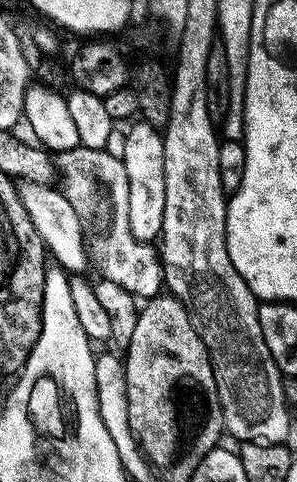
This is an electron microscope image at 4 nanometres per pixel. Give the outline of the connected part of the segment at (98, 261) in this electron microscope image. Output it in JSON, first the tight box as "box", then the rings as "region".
{"box":[54,147,164,301],"region":[[[75,147],[71,151],[60,151],[54,156],[54,170],[58,178],[63,178],[61,190],[63,196],[73,205],[73,213],[77,213],[77,221],[81,225],[83,234],[83,248],[87,250],[87,258],[97,270],[103,274],[102,278],[108,283],[127,290],[136,300],[146,301],[160,294],[164,286],[163,265],[161,255],[155,251],[150,242],[135,239],[129,229],[129,177],[125,173],[125,165],[118,154],[111,155],[110,150],[89,149],[88,147]]]}

